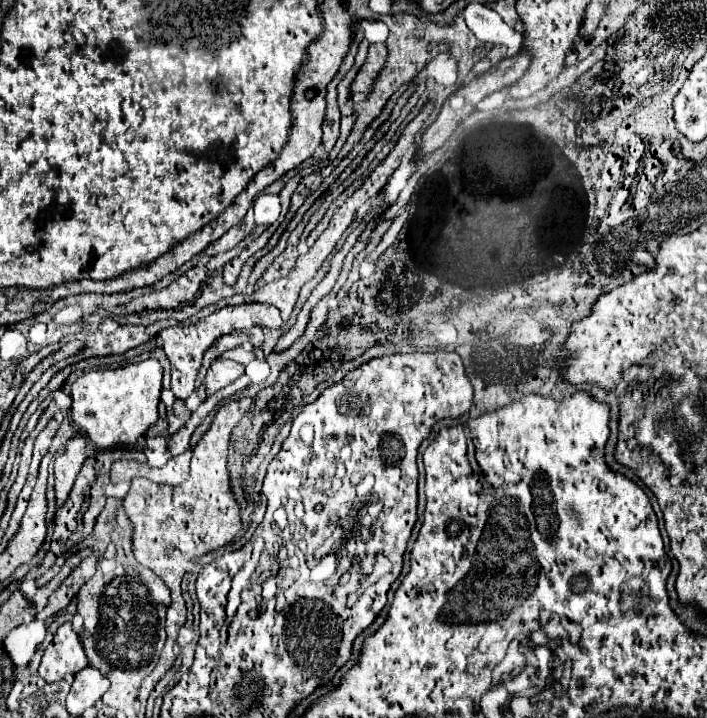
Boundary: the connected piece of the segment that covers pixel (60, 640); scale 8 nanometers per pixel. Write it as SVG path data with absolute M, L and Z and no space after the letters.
M71 622L61 624L53 636L53 642L47 646L43 654L39 676L45 682L59 682L65 676L75 676L85 666L87 656L77 632L73 630Z

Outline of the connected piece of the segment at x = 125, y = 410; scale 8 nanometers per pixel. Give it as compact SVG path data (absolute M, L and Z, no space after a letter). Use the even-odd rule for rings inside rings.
M153 358L115 370L93 370L83 374L71 386L73 424L85 430L91 442L101 450L137 444L137 440L159 420L157 404L161 376L161 364Z

